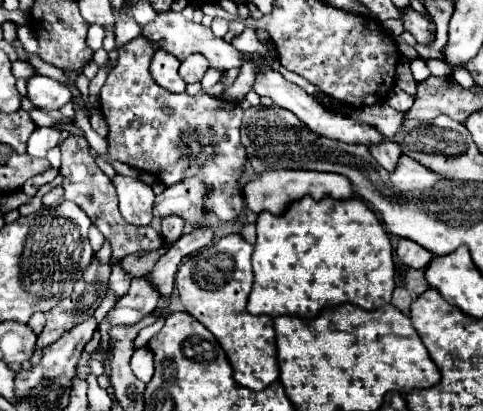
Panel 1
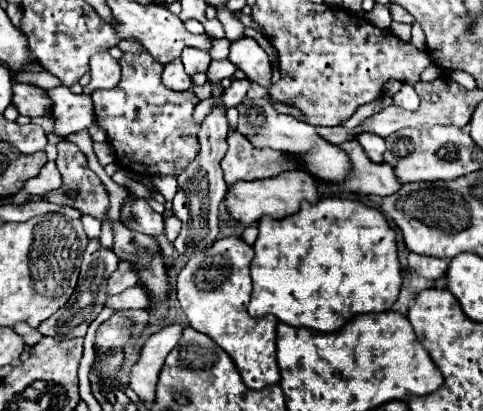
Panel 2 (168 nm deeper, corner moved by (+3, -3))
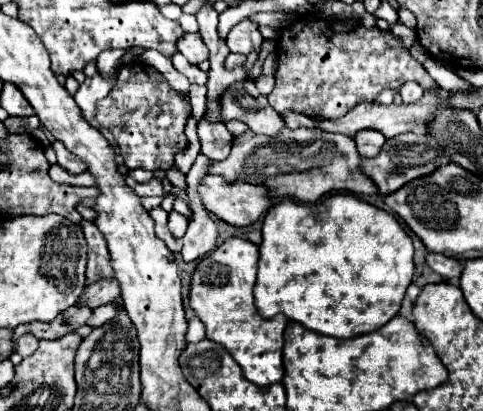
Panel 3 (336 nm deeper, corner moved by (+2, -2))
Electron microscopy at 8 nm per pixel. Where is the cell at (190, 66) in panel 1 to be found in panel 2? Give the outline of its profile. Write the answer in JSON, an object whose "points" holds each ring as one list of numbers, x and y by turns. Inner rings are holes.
{"points":[[187,47,183,49,181,53,181,61,185,65,185,73,187,75,195,75,195,73,205,73,209,63,211,63,211,57,207,53,201,53,193,47]]}

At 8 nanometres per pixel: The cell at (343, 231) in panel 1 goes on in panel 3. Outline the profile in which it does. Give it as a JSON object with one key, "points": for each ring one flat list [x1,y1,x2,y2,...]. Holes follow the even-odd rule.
{"points":[[336,194,318,204,300,204,296,200,284,198,268,210,262,224,254,298,256,308,264,318,284,314,288,320,300,322,318,334,354,338,380,330,398,314,412,276,412,238,390,212,358,200,352,194]]}

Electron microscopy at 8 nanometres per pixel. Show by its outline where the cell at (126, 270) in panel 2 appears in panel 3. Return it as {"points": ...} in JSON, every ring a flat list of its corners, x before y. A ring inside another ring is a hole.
{"points":[[98,280,98,282,90,284,90,286,86,286,86,290,80,296,78,304,80,306,88,306,90,310,94,310,98,306,114,302,116,298,120,298,118,282,116,280]]}

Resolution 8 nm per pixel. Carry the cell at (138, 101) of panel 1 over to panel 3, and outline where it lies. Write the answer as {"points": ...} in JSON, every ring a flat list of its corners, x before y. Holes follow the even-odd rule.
{"points":[[142,62,124,64,110,96,96,104,98,124,116,136,120,154,130,170,168,170,176,152,186,146,184,126,188,116,190,104,170,88,158,70]]}

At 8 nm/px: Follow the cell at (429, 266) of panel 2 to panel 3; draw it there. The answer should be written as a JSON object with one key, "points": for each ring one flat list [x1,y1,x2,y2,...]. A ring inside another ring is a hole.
{"points":[[428,254,426,260,428,260,428,266,430,266,434,272,442,274,448,282,458,282,458,278,460,278,460,274,462,274,462,264,460,264,458,260,448,258,448,256,444,256,444,254]]}

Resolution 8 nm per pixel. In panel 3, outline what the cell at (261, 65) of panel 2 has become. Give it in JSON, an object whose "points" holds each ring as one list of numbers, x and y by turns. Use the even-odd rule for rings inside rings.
{"points":[[242,20,232,30,228,32,228,48,230,52,240,52,240,54,250,54,252,50,258,50,262,46,264,38,258,30,258,24,250,20]]}

